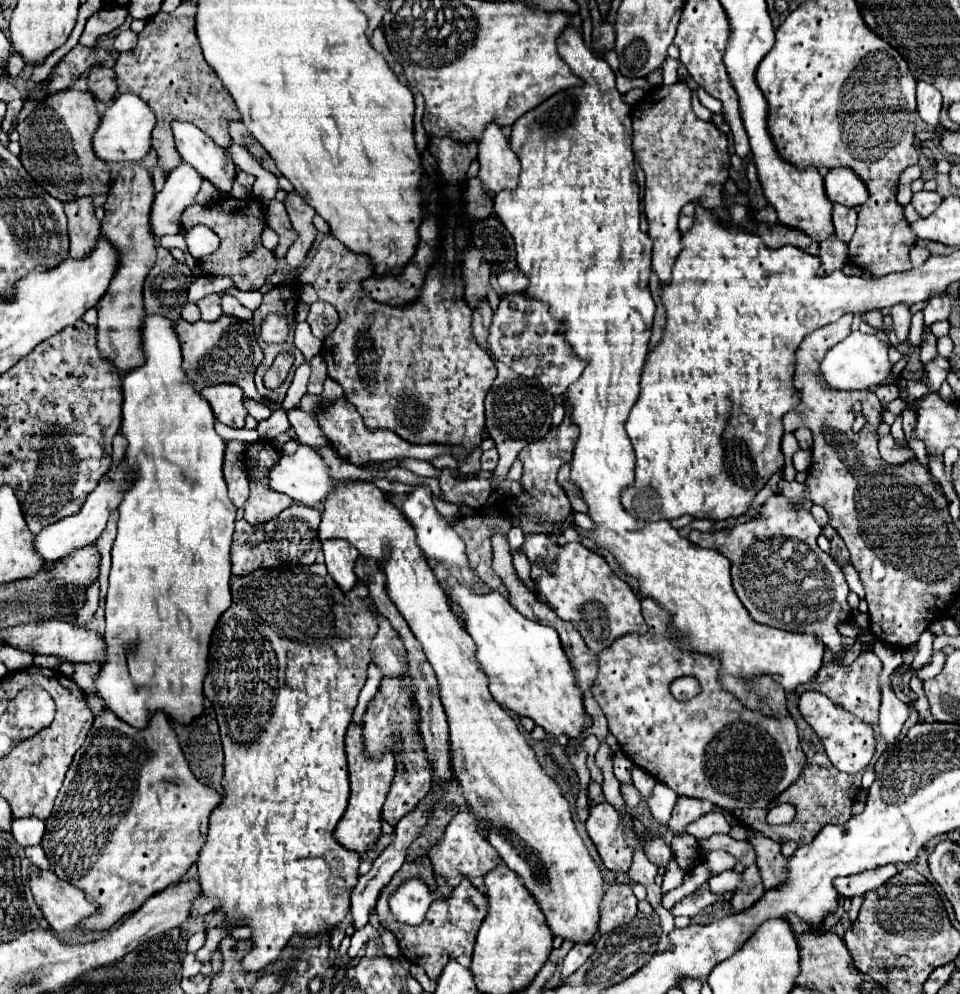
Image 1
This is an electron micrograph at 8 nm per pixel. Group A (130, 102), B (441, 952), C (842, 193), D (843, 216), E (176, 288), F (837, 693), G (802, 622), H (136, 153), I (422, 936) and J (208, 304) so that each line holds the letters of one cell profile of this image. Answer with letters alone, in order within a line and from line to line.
A H
B I
C
D
E
F
G
J

